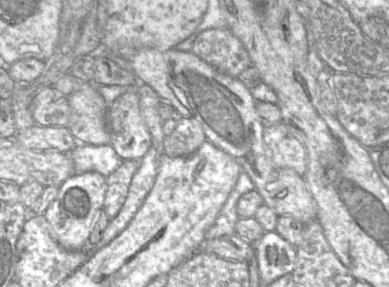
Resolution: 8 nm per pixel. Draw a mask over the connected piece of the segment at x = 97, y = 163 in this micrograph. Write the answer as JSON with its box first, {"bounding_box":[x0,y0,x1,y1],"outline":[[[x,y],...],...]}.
{"bounding_box":[71,143,122,179],"outline":[[[79,143],[71,152],[76,174],[97,172],[106,179],[112,174],[122,160],[110,144],[92,146]]]}

